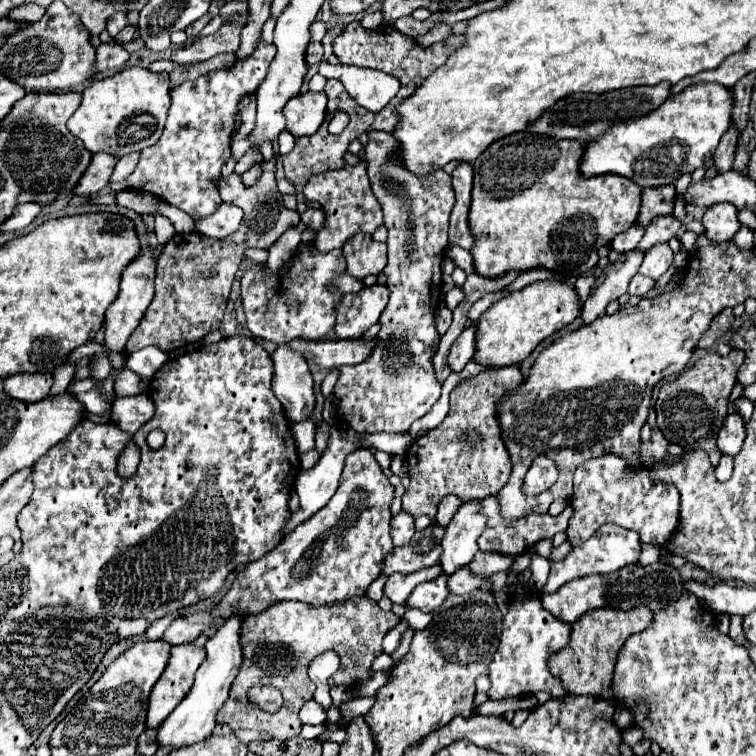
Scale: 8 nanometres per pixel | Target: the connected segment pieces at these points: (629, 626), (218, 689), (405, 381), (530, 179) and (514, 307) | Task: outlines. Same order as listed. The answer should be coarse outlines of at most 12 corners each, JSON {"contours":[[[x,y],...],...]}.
{"contours":[[[649,608],[583,614],[549,660],[569,694],[603,696]],[[231,616],[205,644],[193,688],[157,730],[171,750],[209,738],[241,666]],[[389,132],[367,176],[391,292],[336,418],[401,434],[441,398],[441,262],[455,204],[445,170],[415,176]],[[517,132],[475,160],[481,276],[577,278],[641,188],[581,176],[577,140]],[[533,282],[477,320],[475,360],[521,364],[581,312],[577,290]]]}

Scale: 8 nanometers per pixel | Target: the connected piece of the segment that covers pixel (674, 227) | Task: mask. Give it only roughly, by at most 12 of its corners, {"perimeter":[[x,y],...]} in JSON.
{"perimeter":[[659,216],[645,228],[637,250],[669,242],[681,230],[675,216]]}

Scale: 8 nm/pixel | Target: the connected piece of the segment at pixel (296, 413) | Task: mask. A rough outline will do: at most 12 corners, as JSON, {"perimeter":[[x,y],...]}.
{"perimeter":[[273,352],[273,392],[295,424],[311,418],[315,386],[305,358]]}

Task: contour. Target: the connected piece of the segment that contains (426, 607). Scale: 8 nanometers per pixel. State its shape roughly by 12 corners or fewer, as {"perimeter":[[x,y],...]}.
{"perimeter":[[435,580],[413,590],[407,606],[433,612],[449,596],[447,580]]}

